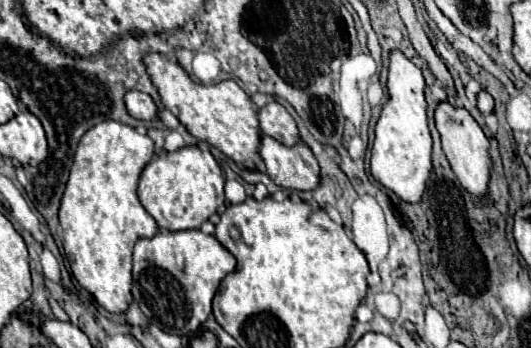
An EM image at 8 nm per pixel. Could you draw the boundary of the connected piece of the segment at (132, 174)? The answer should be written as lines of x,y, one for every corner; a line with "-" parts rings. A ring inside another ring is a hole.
105,121
91,127
79,141
73,167
69,173
69,181
65,185
65,193
59,207
59,223
63,229
63,249
69,259
71,271
75,279
87,289
101,307
109,313
125,311
131,297
131,253
133,245
141,237
153,237
157,233
155,219
143,209
137,197
137,181
143,167
153,159
153,139
143,131
129,127
119,121

